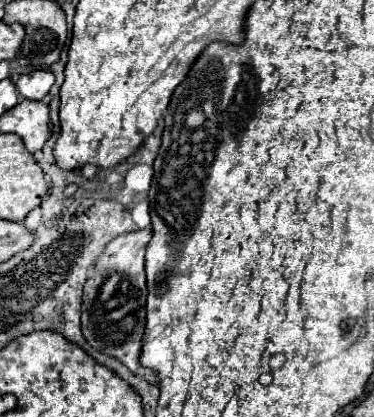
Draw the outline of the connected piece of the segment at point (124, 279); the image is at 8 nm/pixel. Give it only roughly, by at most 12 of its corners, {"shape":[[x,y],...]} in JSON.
{"shape":[[152,228],[106,244],[82,294],[82,334],[138,364]]}

